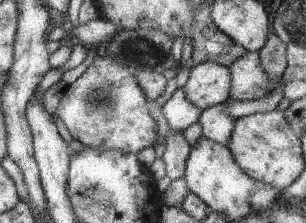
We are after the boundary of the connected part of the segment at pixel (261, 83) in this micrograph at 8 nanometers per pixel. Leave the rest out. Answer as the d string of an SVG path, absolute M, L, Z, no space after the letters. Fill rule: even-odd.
M247 51L244 56L234 60L230 64L229 74L229 98L233 100L259 99L280 86L282 90L284 86L282 80L278 83L270 83L270 80L267 80L259 62L258 51Z

